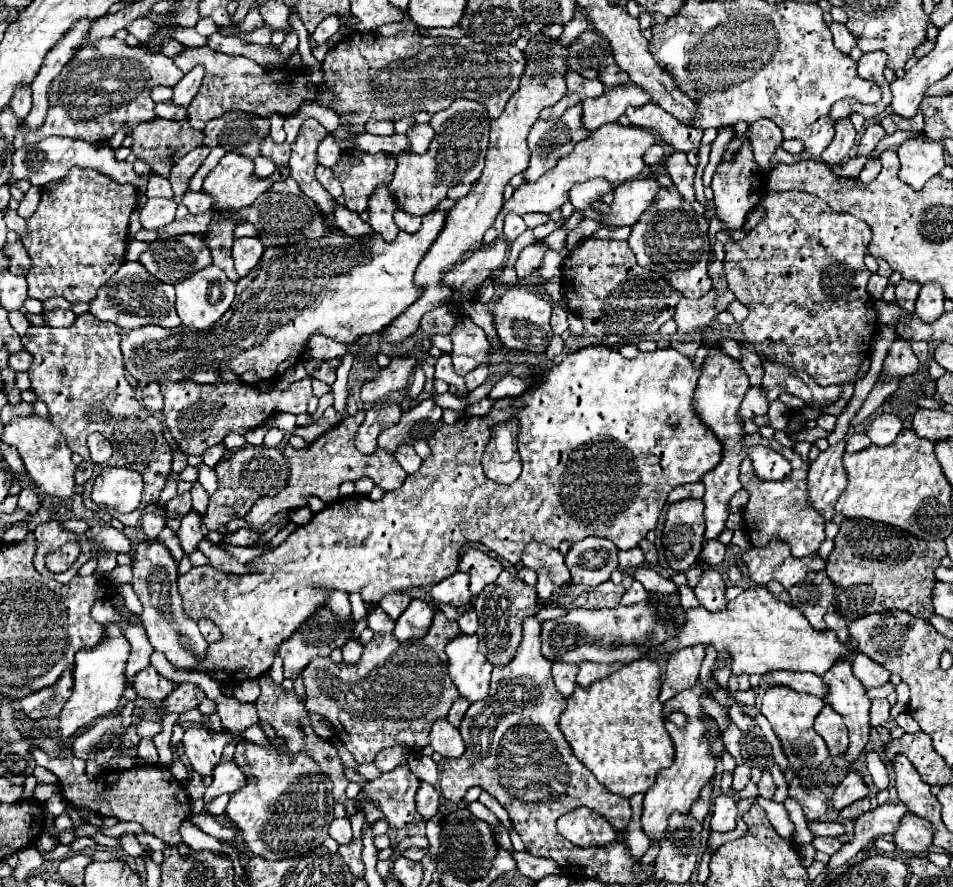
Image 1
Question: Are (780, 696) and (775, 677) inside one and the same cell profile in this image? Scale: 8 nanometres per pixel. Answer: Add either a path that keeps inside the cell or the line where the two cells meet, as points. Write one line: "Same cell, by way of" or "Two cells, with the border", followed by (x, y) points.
Two cells, with the border (776, 685), (786, 686), (787, 688), (792, 688), (793, 690), (795, 690), (795, 692), (817, 696), (817, 698), (825, 700)

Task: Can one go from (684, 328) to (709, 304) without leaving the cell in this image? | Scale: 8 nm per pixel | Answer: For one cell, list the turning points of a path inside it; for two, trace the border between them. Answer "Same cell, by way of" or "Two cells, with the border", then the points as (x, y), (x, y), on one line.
Same cell, by way of (699, 318)

